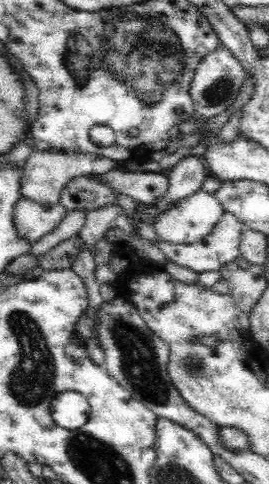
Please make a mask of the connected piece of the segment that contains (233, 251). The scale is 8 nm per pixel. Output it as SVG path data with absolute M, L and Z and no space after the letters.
M223 213L219 220L213 232L203 237L203 241L169 245L157 239L156 245L167 259L181 267L187 267L198 274L217 271L240 256L239 241L242 238L242 224L232 213Z

